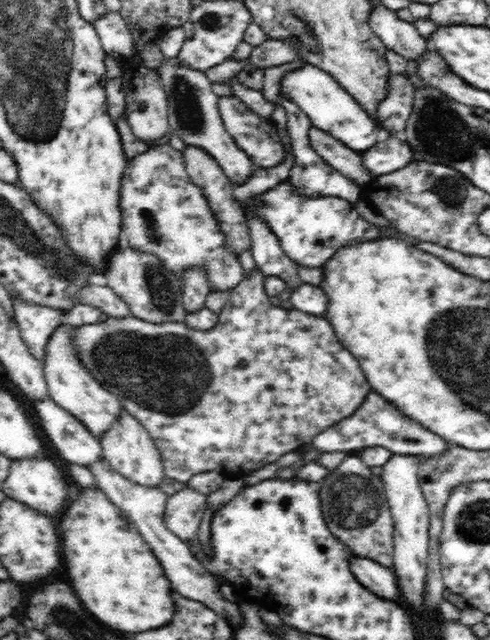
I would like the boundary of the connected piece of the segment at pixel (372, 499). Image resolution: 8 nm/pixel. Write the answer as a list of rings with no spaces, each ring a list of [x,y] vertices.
[[[346,456],[340,465],[320,480],[320,503],[325,523],[338,540],[344,541],[355,556],[368,558],[385,566],[392,567],[394,546],[394,521],[386,495],[383,492],[380,476],[374,474],[360,457]]]

